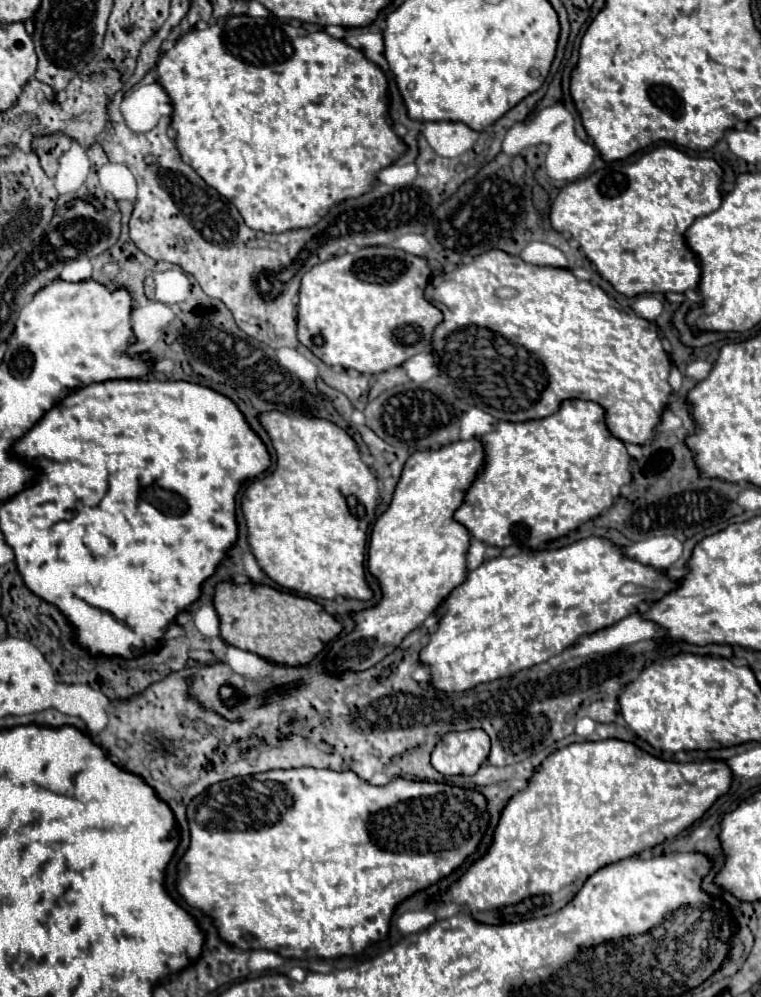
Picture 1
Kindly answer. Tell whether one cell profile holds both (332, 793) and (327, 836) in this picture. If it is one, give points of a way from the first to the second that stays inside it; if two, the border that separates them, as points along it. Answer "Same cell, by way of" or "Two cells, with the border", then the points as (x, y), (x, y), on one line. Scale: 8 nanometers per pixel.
Same cell, by way of (337, 819)

